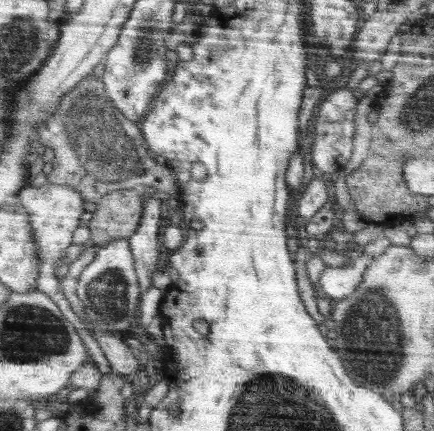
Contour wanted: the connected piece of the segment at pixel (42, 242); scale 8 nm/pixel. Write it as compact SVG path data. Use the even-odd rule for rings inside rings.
M48 181L40 187L29 185L18 194L16 200L30 211L30 216L32 217L32 227L34 227L36 243L38 243L38 255L40 255L40 259L43 262L43 276L39 281L39 291L48 294L59 305L63 318L71 322L74 328L78 330L80 338L84 340L84 344L88 348L88 353L98 364L98 368L102 370L102 373L114 373L111 363L105 356L100 344L93 337L87 325L74 312L72 302L66 298L61 282L55 272L59 262L67 257L69 248L74 244L74 234L81 226L80 220L82 220L82 216L86 214L86 199L84 199L84 195L74 185L54 184Z

